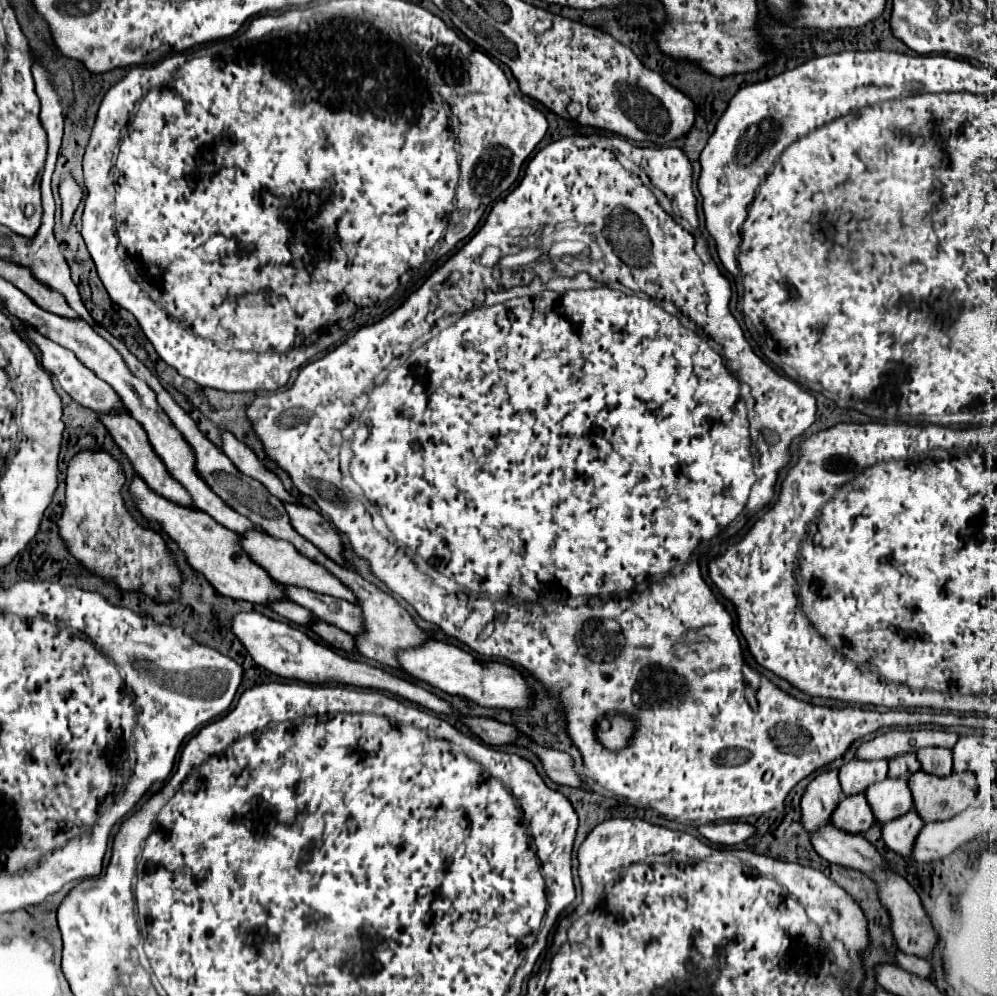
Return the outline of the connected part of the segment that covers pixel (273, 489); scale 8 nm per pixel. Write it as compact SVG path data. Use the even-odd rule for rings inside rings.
M220 431L220 439L222 439L222 451L228 455L228 459L236 465L238 471L242 471L244 475L260 481L274 497L278 497L280 501L296 501L280 483L280 479L268 471L258 457L254 455L254 451L250 447L246 447L244 443L240 443L230 431Z

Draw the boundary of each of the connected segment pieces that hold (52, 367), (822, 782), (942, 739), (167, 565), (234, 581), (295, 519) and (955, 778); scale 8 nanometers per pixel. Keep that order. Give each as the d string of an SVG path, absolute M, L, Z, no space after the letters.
M26 327L26 335L28 335L28 339L40 349L40 353L42 353L42 367L52 375L52 377L56 377L58 379L58 383L62 385L62 389L74 399L74 401L78 401L80 405L84 405L84 407L88 407L88 409L94 409L94 411L110 411L112 407L124 407L122 405L122 401L120 401L120 397L116 395L116 391L108 385L108 383L104 383L102 379L98 379L88 367L84 367L78 359L76 359L76 355L70 351L70 349L64 349L62 345L58 345L58 343L54 343L52 339L44 339L44 335L40 335L36 329L32 329L32 327Z
M826 769L818 773L806 787L802 795L802 823L806 831L814 831L824 821L830 819L832 811L840 801L840 783L838 783L838 769Z
M892 729L862 743L856 749L860 759L890 759L900 753L918 751L920 747L954 747L958 733L946 729Z
M80 451L70 463L68 463L68 477L66 477L66 505L62 511L62 517L58 519L60 535L66 541L70 553L92 573L106 577L106 580L114 584L122 591L144 591L152 595L158 601L170 601L176 599L174 587L180 585L180 571L174 565L166 543L162 535L156 535L152 529L140 527L130 513L124 507L124 499L120 495L120 489L124 485L122 469L120 465L108 455L108 453L92 453L92 451Z
M138 475L132 477L128 493L130 493L136 509L140 511L140 515L146 521L158 523L160 529L184 551L190 567L196 569L198 573L202 573L220 595L226 595L232 599L246 599L252 603L268 603L274 599L284 599L282 589L236 543L238 535L234 531L220 527L220 523L216 523L204 511L182 507L178 503L172 503L170 499L162 499Z
M284 503L286 513L290 517L290 525L300 531L300 535L304 539L308 539L310 543L314 543L322 553L326 553L330 559L334 559L336 563L344 563L342 561L342 549L340 549L340 537L338 533L330 527L330 523L314 509L308 509L304 505L296 505L296 503Z
M920 769L910 775L908 785L914 797L914 809L920 813L924 821L936 821L936 819L942 821L942 819L950 819L958 815L962 809L966 809L974 801L978 793L976 777L970 773L956 773L956 771L950 773L948 777L938 777L938 775L932 775Z

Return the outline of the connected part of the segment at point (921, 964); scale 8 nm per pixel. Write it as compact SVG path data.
M896 951L896 963L902 969L906 969L906 971L910 971L914 975L920 975L920 977L930 977L930 971L932 971L932 967L930 967L930 963L926 959L916 957L916 955L908 955L904 951Z

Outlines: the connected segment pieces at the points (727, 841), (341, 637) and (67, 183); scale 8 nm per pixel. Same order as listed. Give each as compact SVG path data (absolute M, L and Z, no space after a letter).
M726 821L726 823L700 825L698 833L718 845L736 845L736 843L742 843L748 837L752 837L754 827L748 823L740 823L740 821Z
M316 617L312 619L310 629L316 635L320 635L326 643L330 643L334 647L340 647L340 649L346 649L346 651L354 651L354 641L346 631L340 631L338 627L332 627L330 623L324 623L322 619L316 619Z
M66 173L60 181L60 199L62 199L62 223L64 227L72 225L74 211L82 201L82 187L76 183L72 173Z

